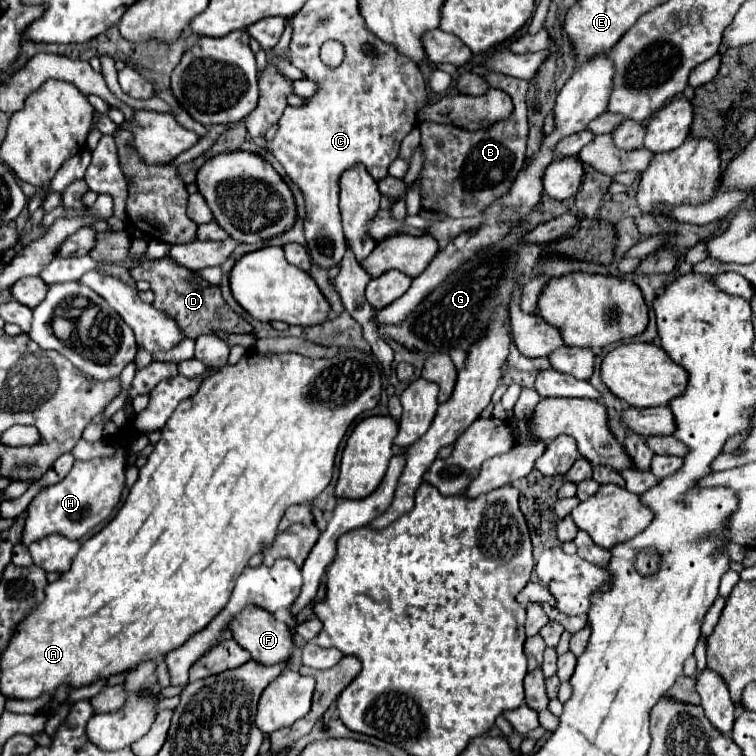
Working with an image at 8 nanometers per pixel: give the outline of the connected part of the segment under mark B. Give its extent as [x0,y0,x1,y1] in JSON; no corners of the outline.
[416,72,528,218]

